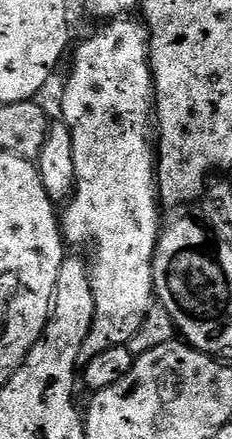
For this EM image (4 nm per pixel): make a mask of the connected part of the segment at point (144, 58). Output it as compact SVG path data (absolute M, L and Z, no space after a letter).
M119 17L111 19L99 31L94 31L78 48L75 46L74 64L70 67L70 76L66 79L66 88L62 91L62 115L61 122L72 133L72 149L74 150L74 160L76 161L76 183L74 184L74 194L70 196L60 215L60 226L65 242L87 243L94 247L94 252L88 255L88 266L90 269L90 288L94 291L94 324L90 326L88 337L82 346L82 352L78 358L79 364L85 365L92 361L92 357L104 353L104 349L113 347L125 347L130 339L140 329L148 309L155 302L153 285L153 257L157 249L158 236L160 232L160 221L158 223L158 207L160 200L158 197L158 184L156 182L156 143L152 138L152 116L155 114L154 106L154 78L150 72L150 33L146 29L145 22L134 17Z

